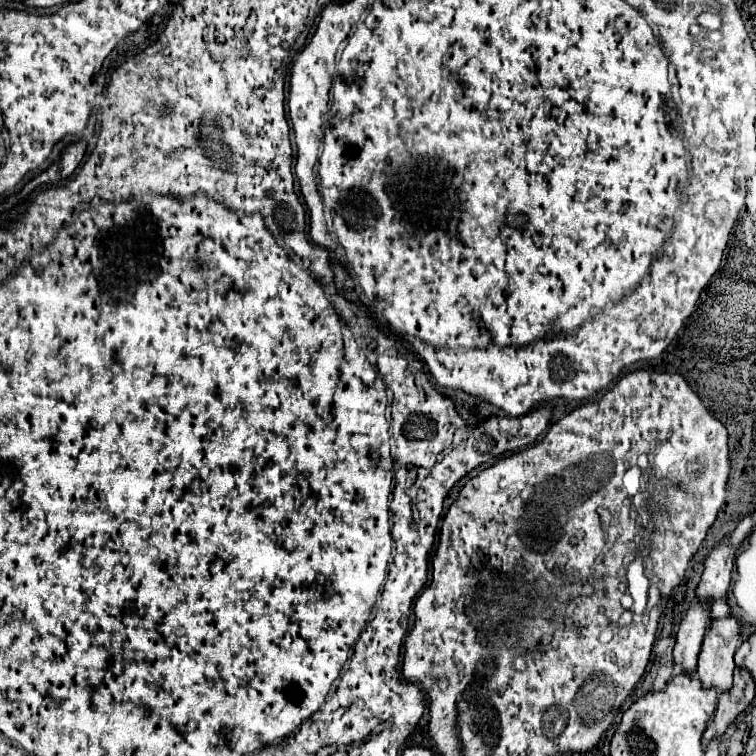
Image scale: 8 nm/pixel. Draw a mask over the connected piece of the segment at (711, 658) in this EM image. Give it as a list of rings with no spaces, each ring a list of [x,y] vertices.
[[[735,615],[725,619],[711,619],[707,635],[703,637],[697,677],[703,687],[715,687],[717,691],[727,691],[733,683],[735,661],[733,655],[741,641],[741,627]]]

